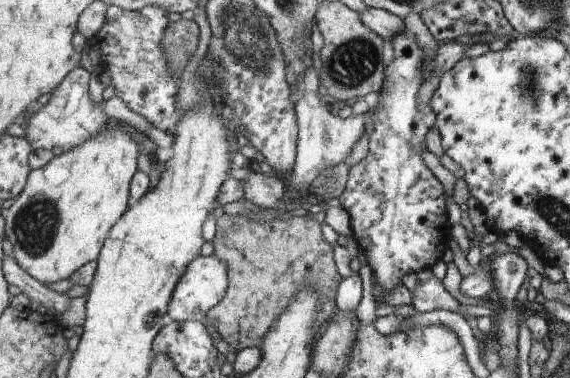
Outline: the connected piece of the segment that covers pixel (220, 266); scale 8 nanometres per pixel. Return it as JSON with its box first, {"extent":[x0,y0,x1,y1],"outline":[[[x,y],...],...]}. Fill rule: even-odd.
{"extent":[168,254,230,321],"outline":[[[215,254],[196,258],[176,287],[168,307],[169,320],[199,321],[204,320],[212,308],[218,306],[227,296],[230,287],[229,265]]]}

